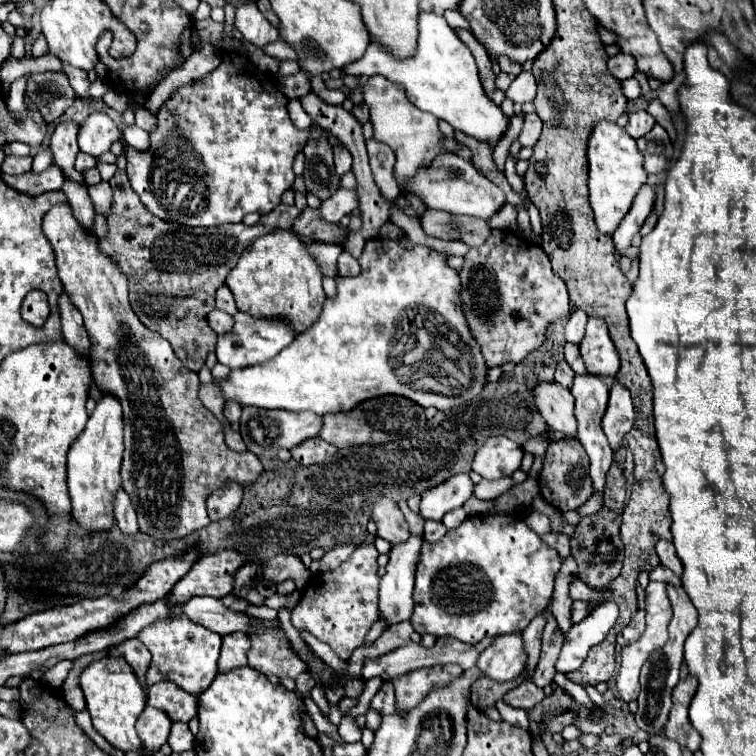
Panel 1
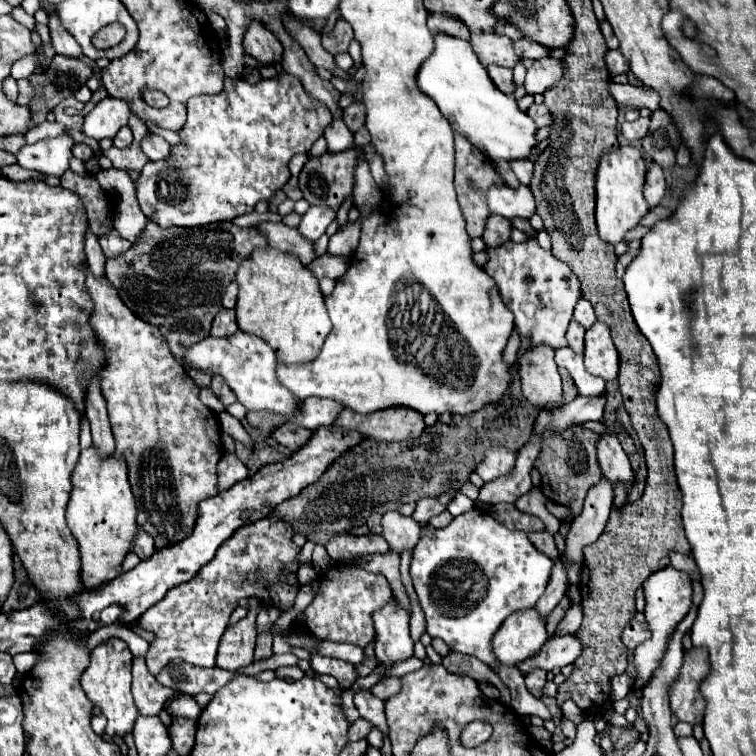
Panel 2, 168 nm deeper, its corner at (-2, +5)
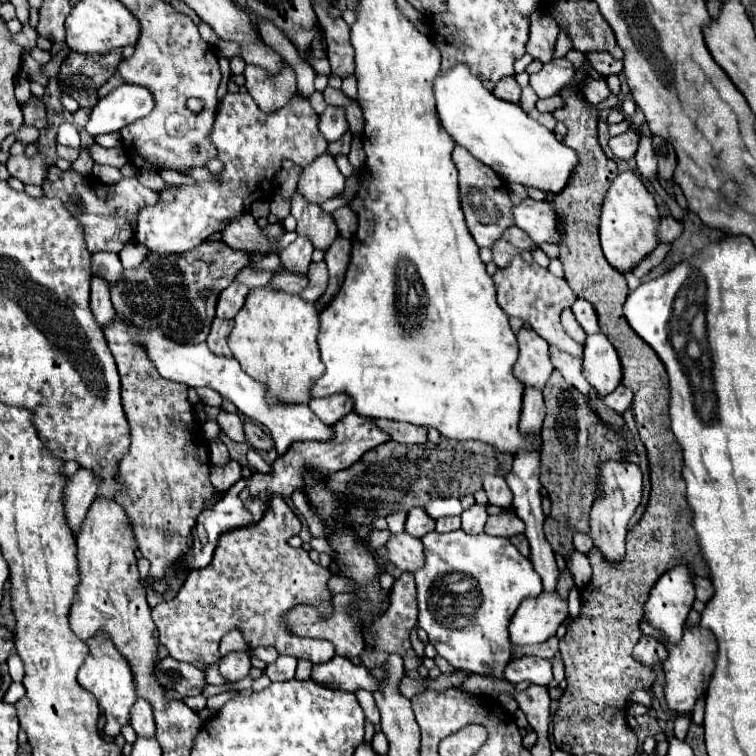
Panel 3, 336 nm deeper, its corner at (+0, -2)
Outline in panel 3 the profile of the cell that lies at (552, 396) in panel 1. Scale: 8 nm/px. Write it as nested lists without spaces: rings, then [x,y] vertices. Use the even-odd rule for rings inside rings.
[[[522,327],[516,333],[520,355],[514,365],[514,375],[528,387],[544,389],[550,373],[554,371],[548,355],[548,343],[534,331]]]

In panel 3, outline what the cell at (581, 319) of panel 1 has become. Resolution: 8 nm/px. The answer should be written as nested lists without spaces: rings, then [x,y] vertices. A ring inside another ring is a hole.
[[[576,299],[574,305],[572,305],[572,311],[576,315],[576,321],[586,331],[586,335],[592,335],[592,333],[600,331],[600,327],[598,327],[598,315],[596,315],[596,309],[594,309],[592,303],[588,303],[584,299]]]

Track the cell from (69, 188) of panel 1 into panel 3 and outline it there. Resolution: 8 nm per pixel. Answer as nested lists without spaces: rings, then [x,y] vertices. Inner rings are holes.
[[[94,277],[92,279],[92,291],[90,291],[90,309],[94,313],[94,319],[100,327],[106,327],[114,319],[114,309],[110,303],[110,289],[108,285]]]

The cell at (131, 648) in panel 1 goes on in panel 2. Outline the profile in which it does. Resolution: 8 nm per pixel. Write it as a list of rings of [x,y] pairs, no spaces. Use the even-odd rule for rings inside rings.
[[[142,656],[134,658],[132,676],[134,676],[132,696],[134,696],[134,702],[140,710],[140,714],[144,714],[144,716],[160,714],[162,704],[174,694],[174,690],[162,686],[154,676],[150,676],[150,672],[146,668],[146,660]]]

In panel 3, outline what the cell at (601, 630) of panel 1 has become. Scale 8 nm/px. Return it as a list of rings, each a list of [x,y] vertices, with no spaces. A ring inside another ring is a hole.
[[[520,657],[506,665],[504,677],[510,683],[530,681],[530,683],[548,687],[552,683],[552,663],[540,657]]]

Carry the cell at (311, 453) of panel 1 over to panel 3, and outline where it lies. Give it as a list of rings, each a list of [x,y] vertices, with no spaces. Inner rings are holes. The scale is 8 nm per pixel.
[[[244,421],[244,435],[246,435],[246,441],[258,451],[272,447],[272,439],[268,437],[268,433],[252,421]]]

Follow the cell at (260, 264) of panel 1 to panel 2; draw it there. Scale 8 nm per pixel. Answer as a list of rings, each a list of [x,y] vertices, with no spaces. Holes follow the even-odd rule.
[[[264,246],[256,248],[240,262],[236,270],[236,282],[240,290],[236,302],[238,328],[262,336],[276,350],[278,362],[296,364],[314,360],[326,336],[330,334],[332,324],[324,296],[318,288],[318,280],[308,266],[290,252]]]

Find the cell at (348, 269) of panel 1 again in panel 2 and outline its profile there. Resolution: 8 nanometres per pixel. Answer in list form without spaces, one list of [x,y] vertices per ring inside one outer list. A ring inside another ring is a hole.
[[[330,252],[322,254],[318,260],[314,260],[314,264],[308,264],[308,268],[312,268],[316,278],[332,278],[338,280],[342,274],[346,274],[348,270],[348,258],[342,256],[334,256]]]

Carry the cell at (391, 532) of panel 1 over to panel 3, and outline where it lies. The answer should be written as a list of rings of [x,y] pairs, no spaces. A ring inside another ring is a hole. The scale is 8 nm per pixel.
[[[392,535],[388,541],[388,559],[392,565],[400,567],[402,571],[414,573],[420,567],[424,567],[424,551],[422,551],[422,541],[408,535]]]

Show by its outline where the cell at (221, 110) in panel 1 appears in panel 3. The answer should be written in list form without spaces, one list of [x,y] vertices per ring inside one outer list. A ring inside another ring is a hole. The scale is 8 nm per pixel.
[[[228,93],[216,113],[212,143],[218,149],[218,159],[224,163],[218,185],[204,181],[166,189],[160,193],[160,203],[156,207],[140,211],[136,241],[148,251],[158,255],[192,251],[212,233],[226,227],[228,219],[246,213],[254,201],[270,197],[274,191],[272,179],[282,159],[306,167],[328,149],[328,141],[318,131],[318,115],[312,111],[310,101],[300,95],[294,95],[288,107],[274,115],[264,115],[248,93]]]

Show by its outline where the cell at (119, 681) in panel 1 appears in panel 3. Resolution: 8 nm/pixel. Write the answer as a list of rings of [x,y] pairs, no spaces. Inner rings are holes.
[[[98,633],[98,635],[90,637],[86,641],[86,645],[88,645],[90,653],[78,671],[78,683],[98,699],[100,707],[104,707],[104,717],[106,717],[104,733],[110,737],[116,737],[120,733],[120,729],[126,723],[130,723],[130,707],[136,701],[134,677],[132,677],[132,671],[128,667],[128,661],[116,651],[116,647],[108,635]]]

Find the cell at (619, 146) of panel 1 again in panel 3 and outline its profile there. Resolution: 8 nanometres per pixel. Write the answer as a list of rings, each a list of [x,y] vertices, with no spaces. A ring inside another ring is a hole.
[[[632,171],[620,173],[608,189],[608,195],[602,207],[602,217],[600,217],[600,243],[608,263],[620,273],[632,271],[660,243],[656,235],[658,223],[660,223],[660,215],[656,209],[656,201],[648,193],[640,177]]]

